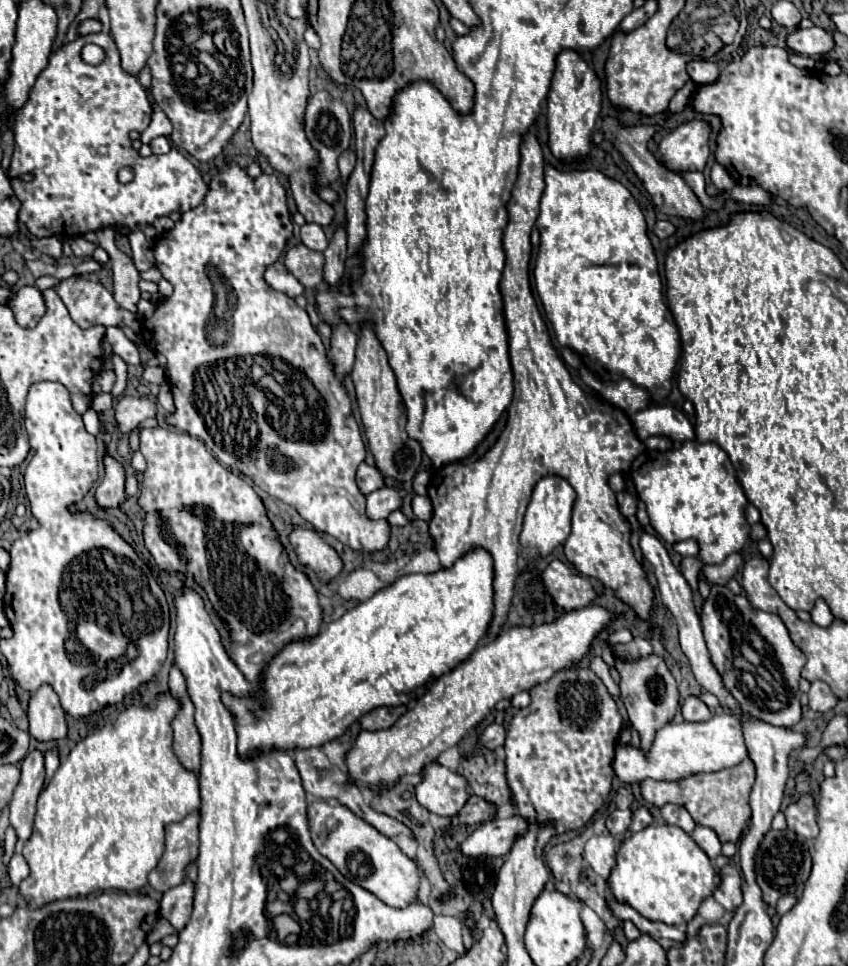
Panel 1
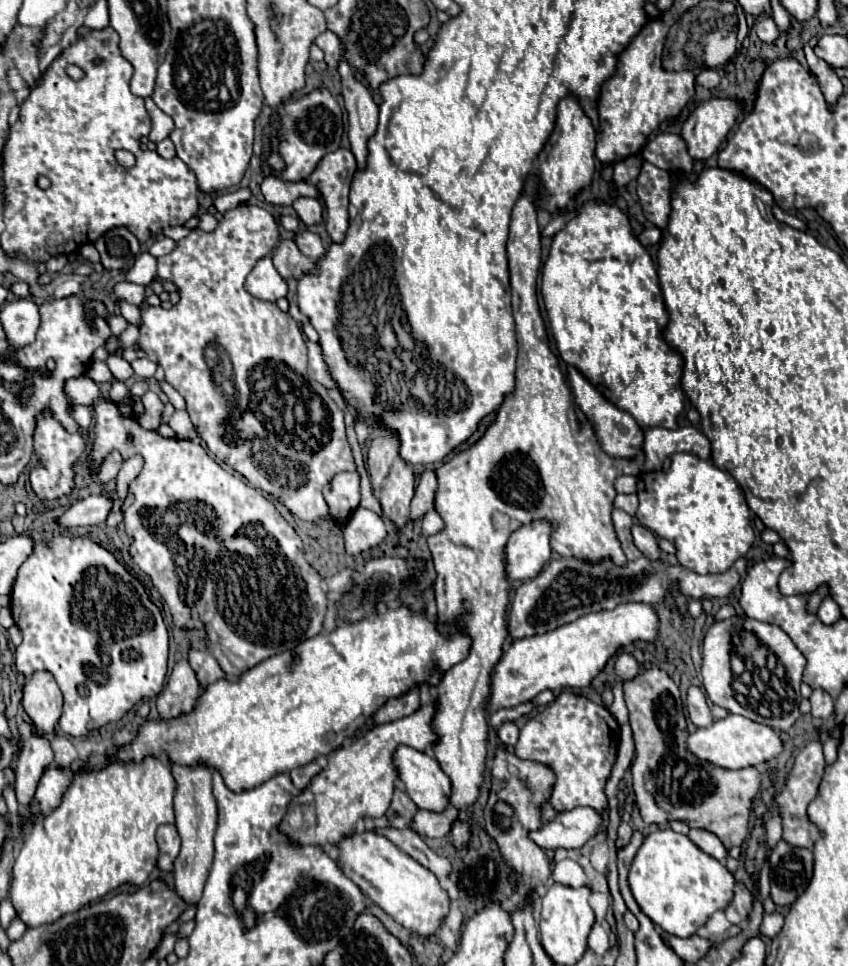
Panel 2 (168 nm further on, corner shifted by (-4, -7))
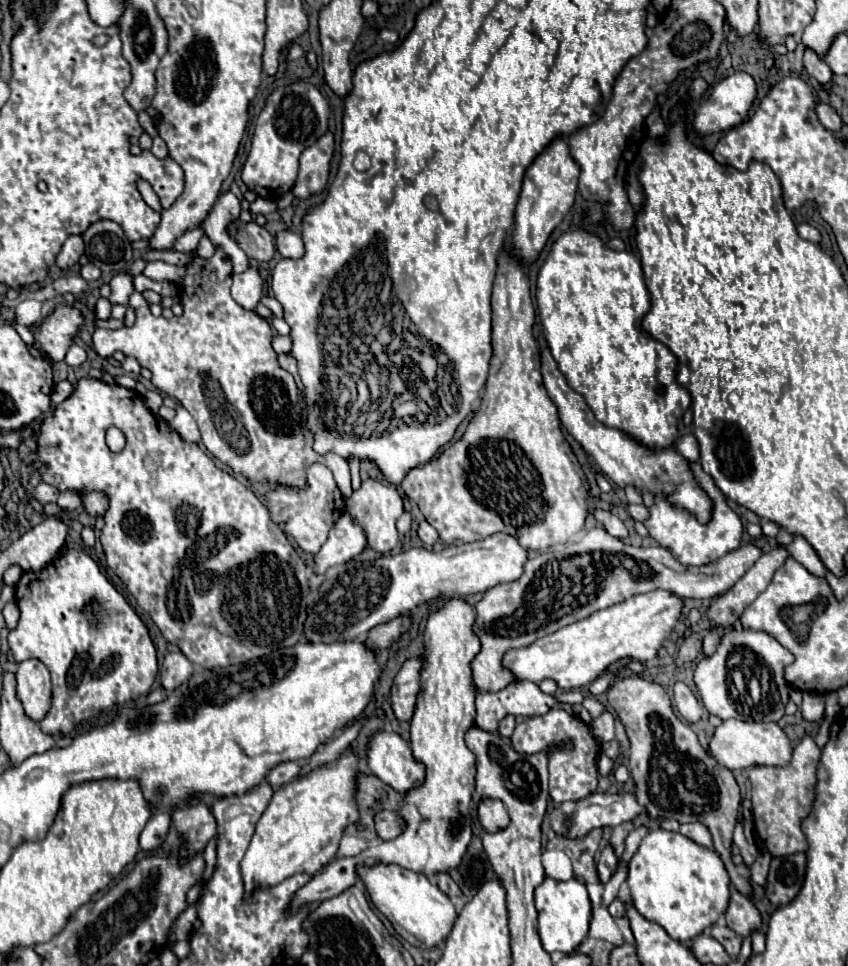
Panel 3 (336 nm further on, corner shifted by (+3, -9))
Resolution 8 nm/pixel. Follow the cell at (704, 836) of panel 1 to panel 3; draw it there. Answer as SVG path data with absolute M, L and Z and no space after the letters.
M692 822L692 824L682 824L680 826L680 834L684 834L686 838L694 840L696 844L704 846L704 848L712 848L712 838L710 838L710 832L704 824L700 822Z

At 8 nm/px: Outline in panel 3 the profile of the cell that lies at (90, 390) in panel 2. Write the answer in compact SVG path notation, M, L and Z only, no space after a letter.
M68 380L58 382L58 384L54 386L54 392L52 392L52 404L56 406L56 404L64 402L68 396L72 396L72 392L74 392L74 384L70 384Z

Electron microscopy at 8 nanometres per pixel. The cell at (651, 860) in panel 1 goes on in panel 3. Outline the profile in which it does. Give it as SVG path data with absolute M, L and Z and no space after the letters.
M650 830L642 838L628 868L634 908L646 920L660 924L674 940L690 942L690 938L702 934L704 928L712 926L728 908L730 878L718 852L698 846L680 832Z

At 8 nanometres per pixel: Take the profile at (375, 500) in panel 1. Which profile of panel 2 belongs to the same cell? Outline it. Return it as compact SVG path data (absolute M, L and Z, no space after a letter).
M357 508L355 514L351 514L347 520L347 526L343 526L345 552L351 556L379 546L385 536L387 528L383 518L365 508Z

